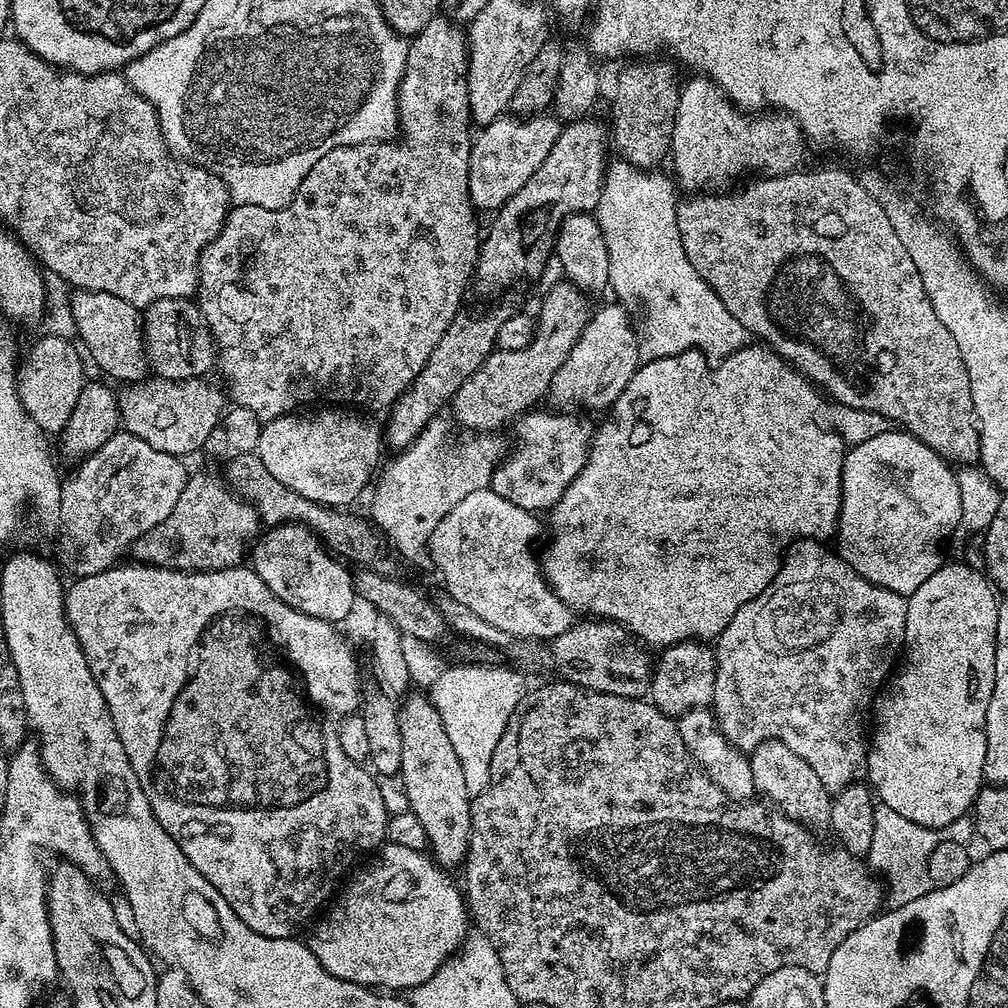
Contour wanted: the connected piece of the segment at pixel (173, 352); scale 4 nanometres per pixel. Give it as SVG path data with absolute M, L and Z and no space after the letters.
M180 297L178 299L162 298L150 305L147 305L142 316L142 327L144 329L144 350L148 360L149 369L161 380L193 380L205 377L211 367L215 367L218 350L212 333L204 323L204 316L200 312L199 305L188 299Z

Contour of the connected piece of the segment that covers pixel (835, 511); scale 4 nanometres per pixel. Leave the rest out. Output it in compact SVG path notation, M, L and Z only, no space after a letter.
M760 342L749 343L734 354L723 357L717 363L720 364L717 368L711 368L708 364L711 364L709 357L698 348L641 363L626 390L622 390L620 397L612 404L607 413L608 421L595 429L586 466L582 466L578 478L566 486L566 494L562 494L562 498L550 510L556 529L552 532L548 549L542 552L542 571L552 589L577 613L614 620L627 628L639 643L652 650L663 650L683 640L715 641L722 630L726 630L734 614L746 606L746 602L758 598L758 594L772 585L787 549L798 540L831 537L840 522L840 507L844 501L842 480L846 443L831 427L816 421L821 396L817 385L773 348Z

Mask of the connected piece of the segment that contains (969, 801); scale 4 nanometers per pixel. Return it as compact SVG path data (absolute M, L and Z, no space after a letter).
M945 562L907 597L900 673L898 668L879 689L874 701L876 729L870 732L867 783L874 789L879 803L927 828L944 828L956 819L967 817L986 784L986 710L996 681L996 623L1000 610L993 585L976 568Z

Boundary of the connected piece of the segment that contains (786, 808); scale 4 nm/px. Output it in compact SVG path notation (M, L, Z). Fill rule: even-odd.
M767 740L750 753L750 759L757 793L765 792L769 796L767 799L775 807L805 826L829 823L828 815L832 809L830 793L824 787L822 778L818 778L818 774L812 769L812 764L806 762L806 758L794 754L794 750L790 750L790 746L786 746L781 740Z

